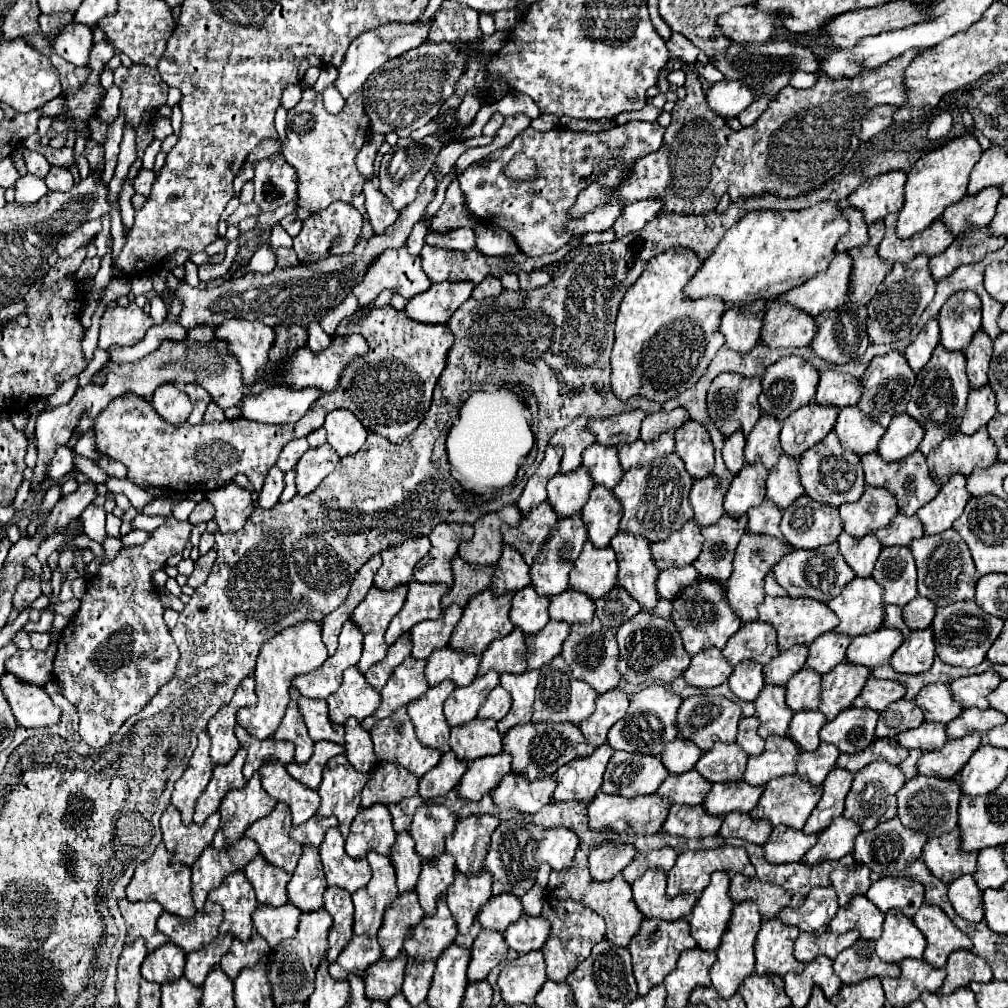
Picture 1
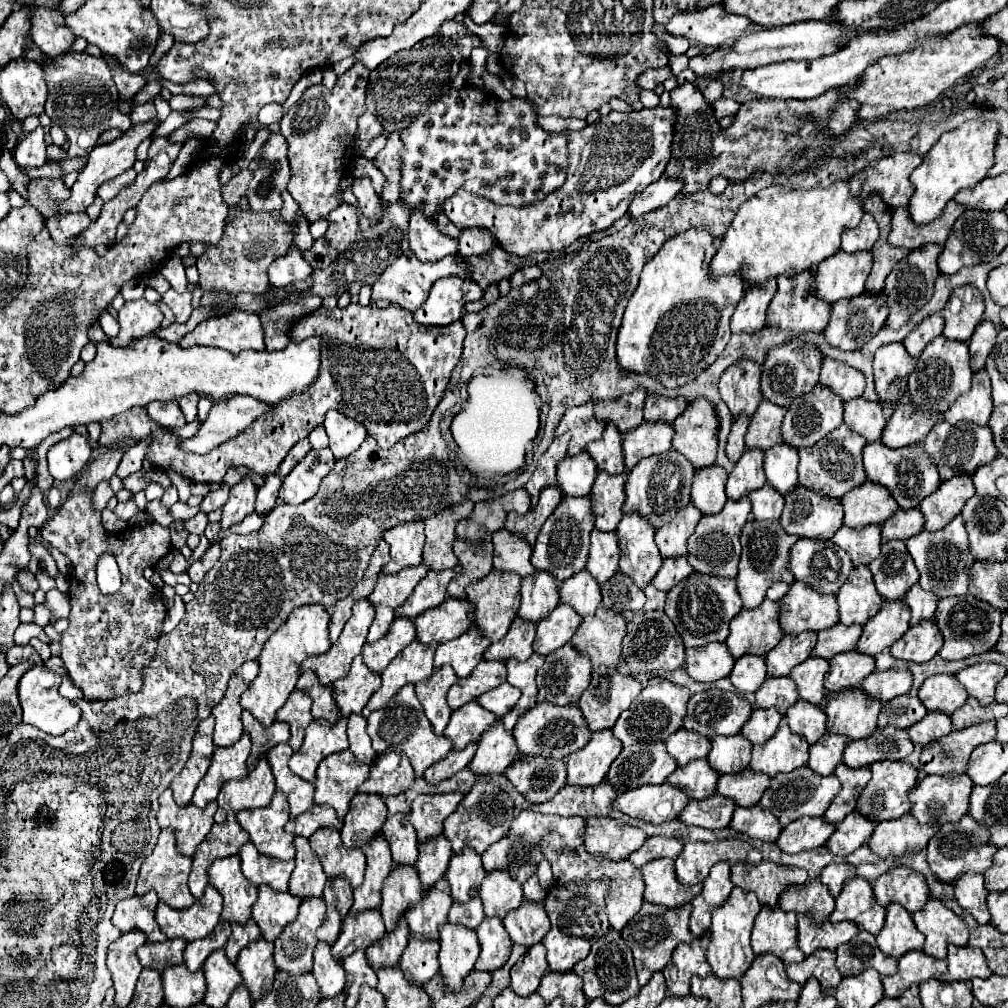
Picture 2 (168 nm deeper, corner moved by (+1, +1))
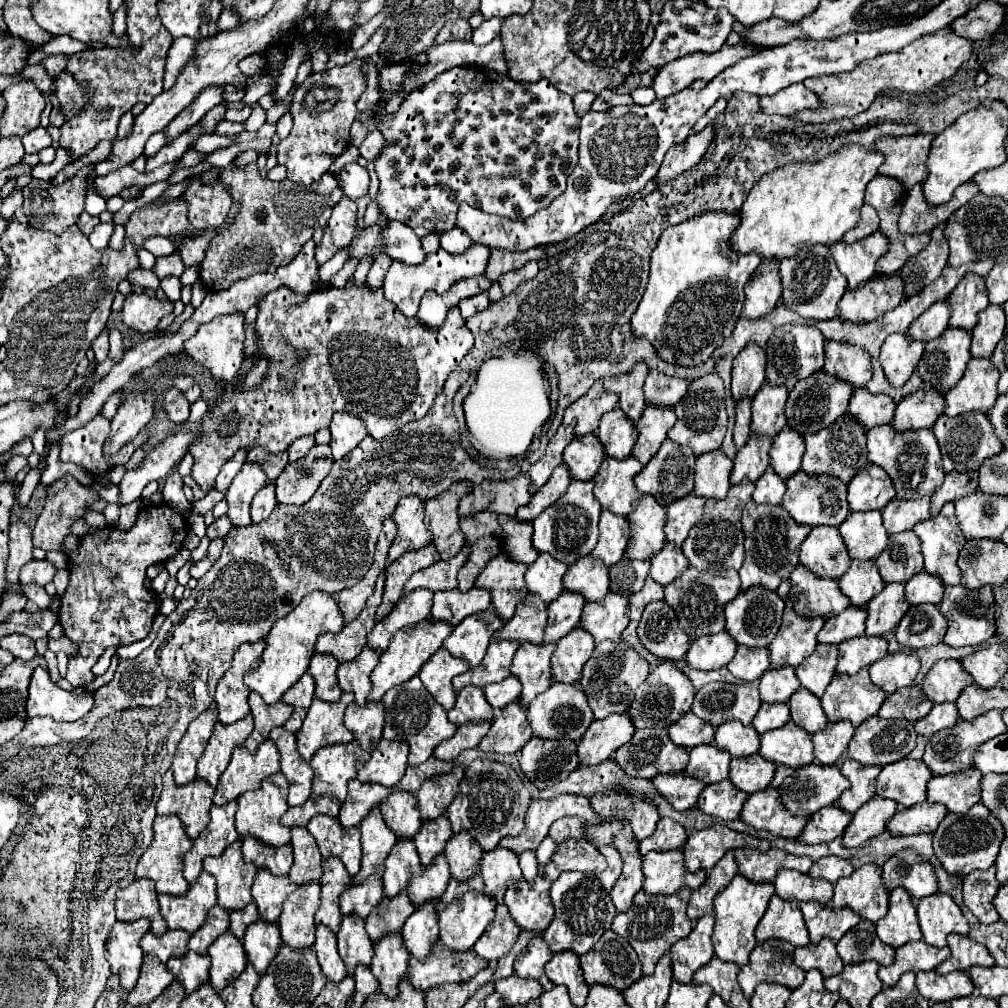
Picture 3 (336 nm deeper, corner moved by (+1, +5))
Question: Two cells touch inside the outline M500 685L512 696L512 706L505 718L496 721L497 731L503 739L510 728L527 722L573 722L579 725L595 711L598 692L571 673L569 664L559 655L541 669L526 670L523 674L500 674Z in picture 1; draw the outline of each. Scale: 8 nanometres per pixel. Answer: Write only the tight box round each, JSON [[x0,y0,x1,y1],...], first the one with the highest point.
[[531,655,598,725],[496,669,540,739]]

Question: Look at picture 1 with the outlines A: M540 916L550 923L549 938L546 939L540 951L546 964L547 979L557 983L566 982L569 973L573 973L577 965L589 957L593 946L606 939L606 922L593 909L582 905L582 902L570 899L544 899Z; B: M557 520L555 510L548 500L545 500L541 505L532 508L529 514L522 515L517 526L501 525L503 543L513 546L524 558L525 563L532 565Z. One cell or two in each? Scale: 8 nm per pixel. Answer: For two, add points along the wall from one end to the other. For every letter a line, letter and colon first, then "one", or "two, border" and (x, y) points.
A: one
B: one

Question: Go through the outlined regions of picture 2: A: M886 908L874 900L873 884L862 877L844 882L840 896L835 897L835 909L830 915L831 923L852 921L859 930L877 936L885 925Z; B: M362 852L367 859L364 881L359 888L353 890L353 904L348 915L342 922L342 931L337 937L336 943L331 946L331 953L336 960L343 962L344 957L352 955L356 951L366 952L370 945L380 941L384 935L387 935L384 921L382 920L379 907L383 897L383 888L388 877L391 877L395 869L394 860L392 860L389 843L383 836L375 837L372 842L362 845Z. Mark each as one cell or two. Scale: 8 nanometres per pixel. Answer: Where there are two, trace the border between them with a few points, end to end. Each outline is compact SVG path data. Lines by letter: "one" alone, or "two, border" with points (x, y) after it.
A: one
B: two, border (378, 909), (360, 912), (357, 915), (349, 914)

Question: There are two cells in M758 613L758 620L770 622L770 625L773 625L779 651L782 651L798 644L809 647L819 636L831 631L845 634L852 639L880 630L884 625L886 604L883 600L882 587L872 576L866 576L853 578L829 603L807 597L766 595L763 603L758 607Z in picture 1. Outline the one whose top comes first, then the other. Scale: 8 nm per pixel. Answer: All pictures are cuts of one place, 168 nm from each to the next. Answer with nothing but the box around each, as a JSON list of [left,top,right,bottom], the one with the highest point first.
[[827,576,886,639],[758,595,838,651]]

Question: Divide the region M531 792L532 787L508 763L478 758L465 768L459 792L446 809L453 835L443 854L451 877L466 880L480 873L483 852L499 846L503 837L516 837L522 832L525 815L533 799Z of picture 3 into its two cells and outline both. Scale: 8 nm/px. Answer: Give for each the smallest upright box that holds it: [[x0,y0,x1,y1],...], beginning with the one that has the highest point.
[[446,758,533,852],[443,832,483,880]]

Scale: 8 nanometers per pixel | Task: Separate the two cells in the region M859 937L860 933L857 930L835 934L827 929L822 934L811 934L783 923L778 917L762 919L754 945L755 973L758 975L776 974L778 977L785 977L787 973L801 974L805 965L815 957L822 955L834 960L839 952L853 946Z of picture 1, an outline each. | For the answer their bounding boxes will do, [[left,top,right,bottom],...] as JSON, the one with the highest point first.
[[754,917,805,977],[793,929,859,965]]

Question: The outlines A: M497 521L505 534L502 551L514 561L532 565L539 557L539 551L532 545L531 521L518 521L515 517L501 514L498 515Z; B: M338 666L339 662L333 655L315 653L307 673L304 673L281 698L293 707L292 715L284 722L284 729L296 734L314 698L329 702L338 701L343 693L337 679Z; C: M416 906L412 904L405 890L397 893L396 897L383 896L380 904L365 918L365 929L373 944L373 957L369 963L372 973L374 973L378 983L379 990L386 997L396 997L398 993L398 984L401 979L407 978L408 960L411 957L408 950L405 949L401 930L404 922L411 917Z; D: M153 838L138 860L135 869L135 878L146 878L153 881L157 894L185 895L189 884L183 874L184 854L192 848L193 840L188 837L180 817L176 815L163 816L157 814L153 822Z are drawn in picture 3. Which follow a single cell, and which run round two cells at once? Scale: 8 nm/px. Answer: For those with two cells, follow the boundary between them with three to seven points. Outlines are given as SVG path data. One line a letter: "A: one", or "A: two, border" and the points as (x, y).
A: one
B: two, border (307, 671), (314, 680), (315, 697)
C: two, border (400, 932), (386, 932), (373, 942)
D: one

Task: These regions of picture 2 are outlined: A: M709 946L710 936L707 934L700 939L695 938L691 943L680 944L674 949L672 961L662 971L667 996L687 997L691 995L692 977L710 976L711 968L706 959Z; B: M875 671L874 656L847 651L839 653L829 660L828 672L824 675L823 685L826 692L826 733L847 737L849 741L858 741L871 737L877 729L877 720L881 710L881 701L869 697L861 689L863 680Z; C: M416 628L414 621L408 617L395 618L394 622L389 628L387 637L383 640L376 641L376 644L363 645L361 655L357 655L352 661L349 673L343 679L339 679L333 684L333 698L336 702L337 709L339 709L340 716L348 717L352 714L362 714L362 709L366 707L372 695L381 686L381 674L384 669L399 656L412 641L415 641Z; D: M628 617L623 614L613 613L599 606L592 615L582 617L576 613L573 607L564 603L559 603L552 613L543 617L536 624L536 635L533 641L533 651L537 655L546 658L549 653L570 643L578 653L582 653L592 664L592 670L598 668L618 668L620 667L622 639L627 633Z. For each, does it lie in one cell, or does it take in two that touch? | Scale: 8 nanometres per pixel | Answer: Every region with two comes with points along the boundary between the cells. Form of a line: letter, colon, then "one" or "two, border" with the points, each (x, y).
A: one
B: two, border (860, 688), (850, 687), (826, 693)
C: two, border (361, 655), (362, 661), (373, 672), (380, 674)
D: two, border (583, 617), (576, 630), (569, 642)

